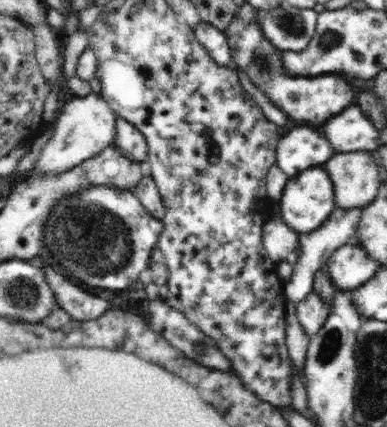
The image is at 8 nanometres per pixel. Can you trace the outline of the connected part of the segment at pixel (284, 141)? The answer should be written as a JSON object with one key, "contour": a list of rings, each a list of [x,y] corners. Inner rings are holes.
{"contour":[[[300,124],[285,130],[278,140],[275,163],[290,178],[309,167],[324,165],[334,154],[322,125]]]}

